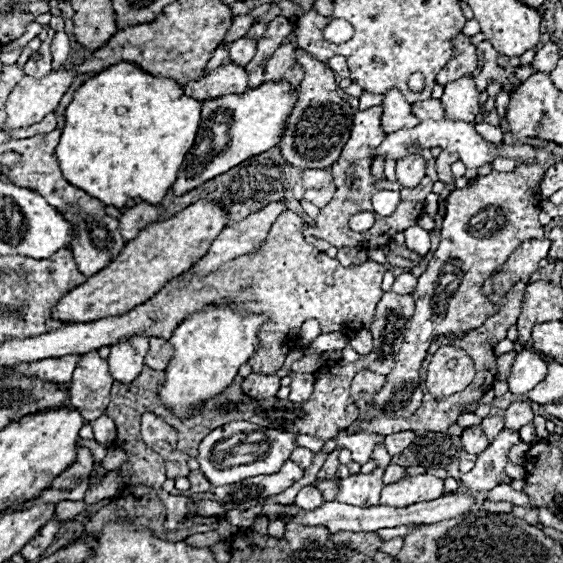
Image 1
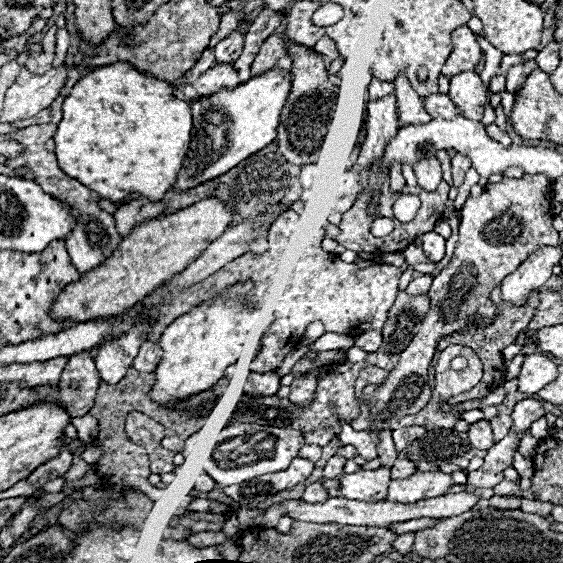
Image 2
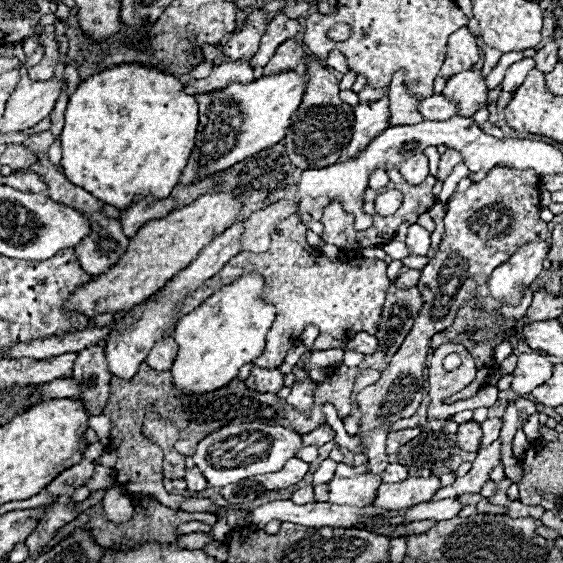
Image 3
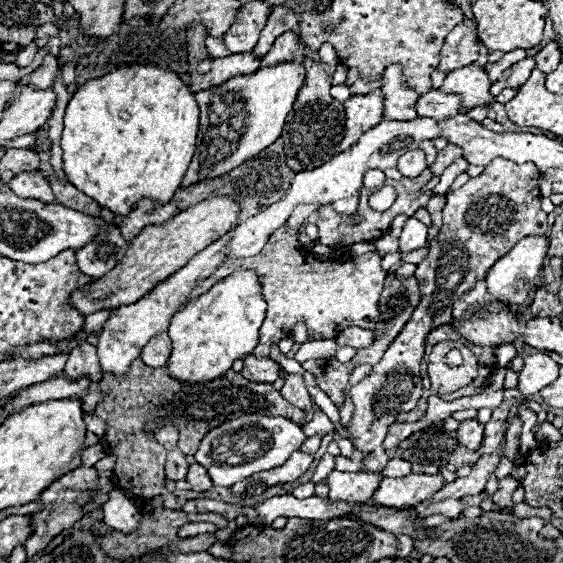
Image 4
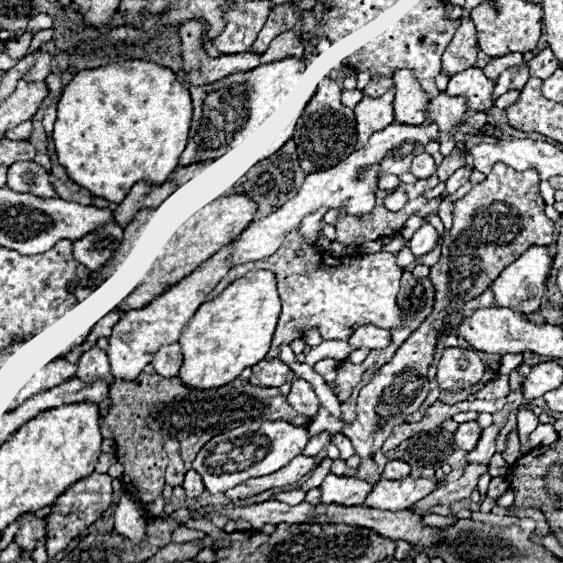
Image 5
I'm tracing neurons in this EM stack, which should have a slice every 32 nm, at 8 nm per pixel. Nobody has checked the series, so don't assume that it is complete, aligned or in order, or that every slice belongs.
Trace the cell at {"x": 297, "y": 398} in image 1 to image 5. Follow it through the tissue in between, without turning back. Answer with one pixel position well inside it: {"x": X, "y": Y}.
{"x": 302, "y": 397}

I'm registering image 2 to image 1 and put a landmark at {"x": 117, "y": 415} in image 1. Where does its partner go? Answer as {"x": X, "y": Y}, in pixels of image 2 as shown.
{"x": 102, "y": 414}

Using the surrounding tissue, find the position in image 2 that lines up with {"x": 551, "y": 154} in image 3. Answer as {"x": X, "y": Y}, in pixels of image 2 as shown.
{"x": 560, "y": 160}

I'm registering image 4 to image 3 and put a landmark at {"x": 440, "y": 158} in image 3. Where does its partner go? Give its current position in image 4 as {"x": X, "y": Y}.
{"x": 436, "y": 153}

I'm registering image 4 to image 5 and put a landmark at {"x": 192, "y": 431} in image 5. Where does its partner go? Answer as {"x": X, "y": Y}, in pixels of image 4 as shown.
{"x": 190, "y": 421}

